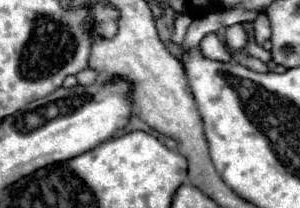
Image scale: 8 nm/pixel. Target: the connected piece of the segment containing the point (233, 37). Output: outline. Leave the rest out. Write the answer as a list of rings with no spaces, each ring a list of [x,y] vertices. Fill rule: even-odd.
[[[233,24],[225,30],[225,40],[231,50],[239,50],[239,24]]]

